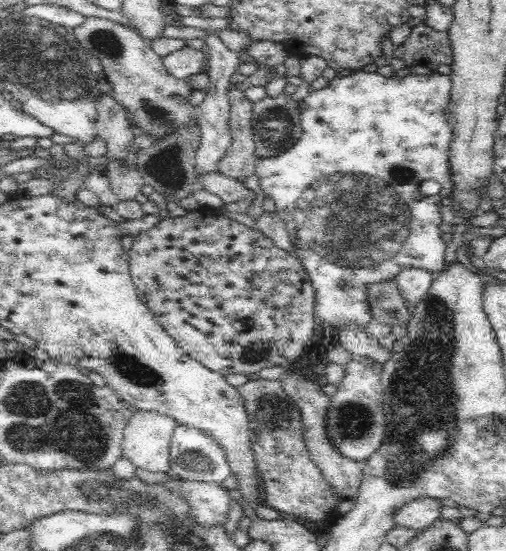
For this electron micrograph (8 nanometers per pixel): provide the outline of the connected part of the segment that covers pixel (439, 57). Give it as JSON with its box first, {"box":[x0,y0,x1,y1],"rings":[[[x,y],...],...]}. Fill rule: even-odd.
{"box":[394,24,452,66],"rings":[[[423,24],[413,26],[411,33],[403,44],[395,46],[394,56],[405,61],[405,66],[437,64],[451,64],[452,48],[448,31],[436,31]]]}

